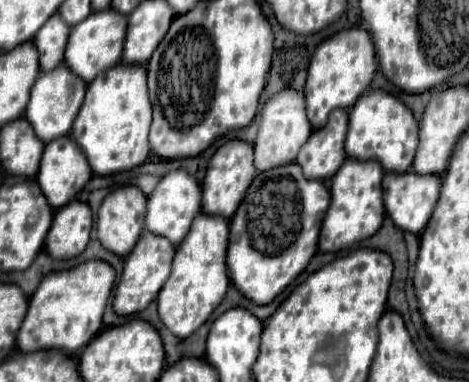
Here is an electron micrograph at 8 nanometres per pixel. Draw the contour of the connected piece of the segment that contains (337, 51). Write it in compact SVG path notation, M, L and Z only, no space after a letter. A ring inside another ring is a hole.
M360 27L352 29L342 29L334 37L322 41L308 67L308 79L304 85L304 95L306 95L306 107L308 107L308 119L314 129L324 127L328 115L332 109L350 109L352 103L370 87L372 77L376 73L376 51L374 43L368 31Z

